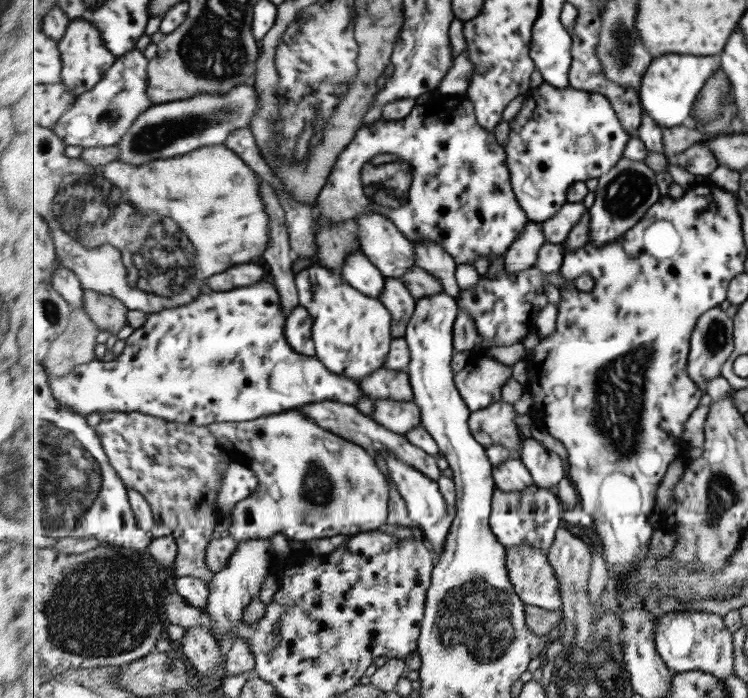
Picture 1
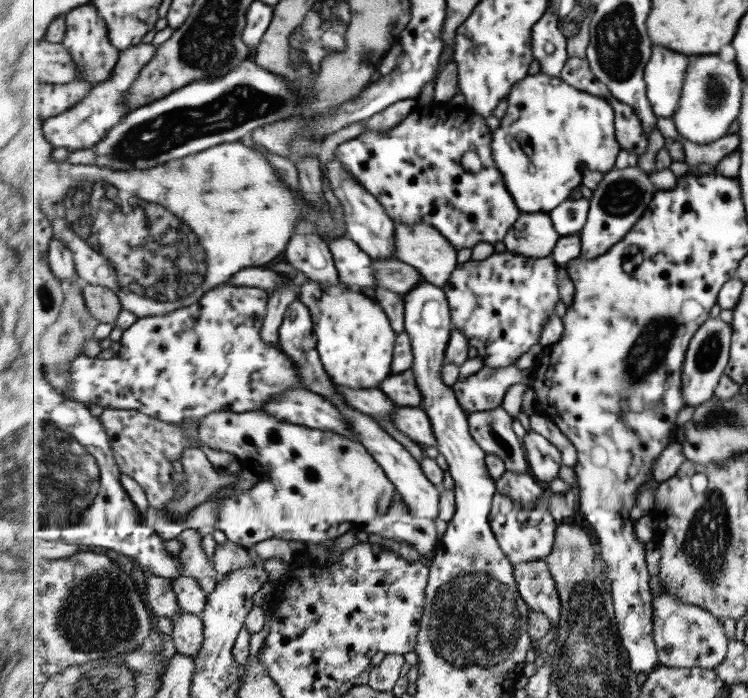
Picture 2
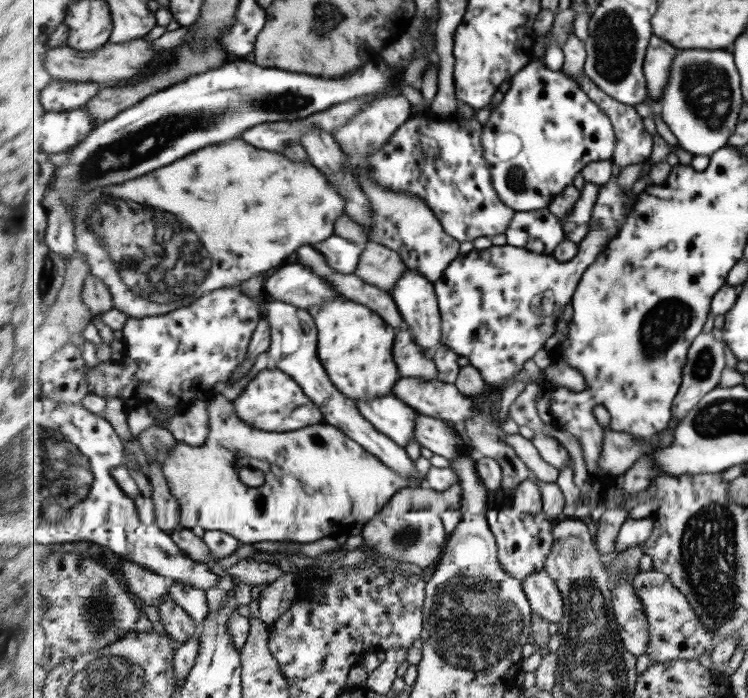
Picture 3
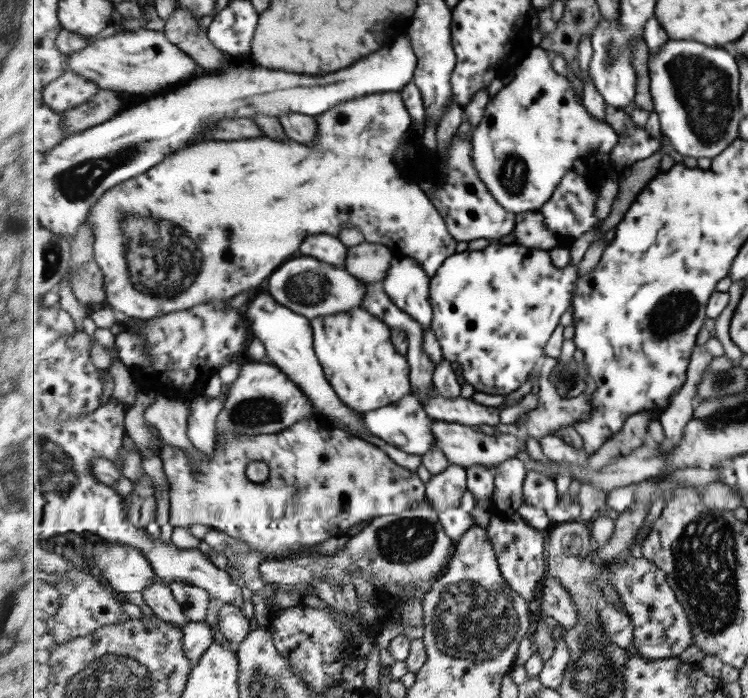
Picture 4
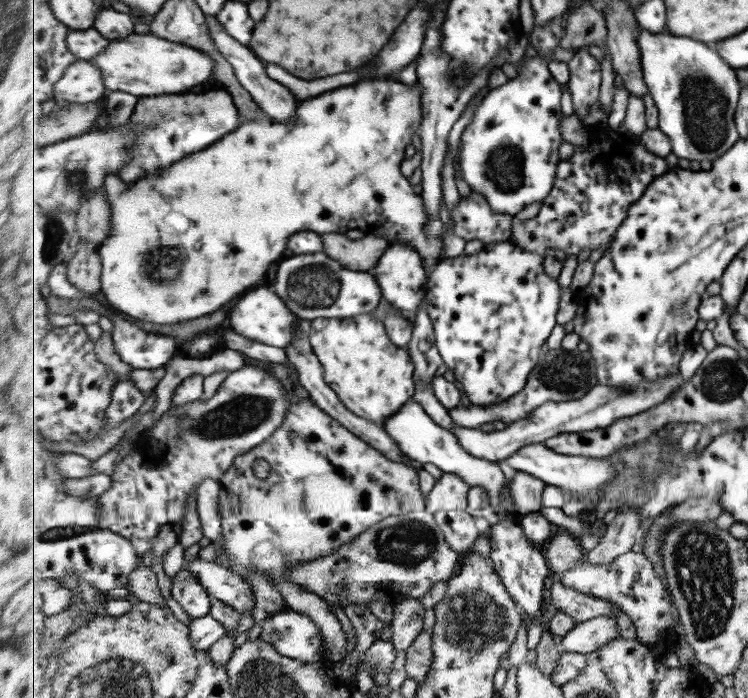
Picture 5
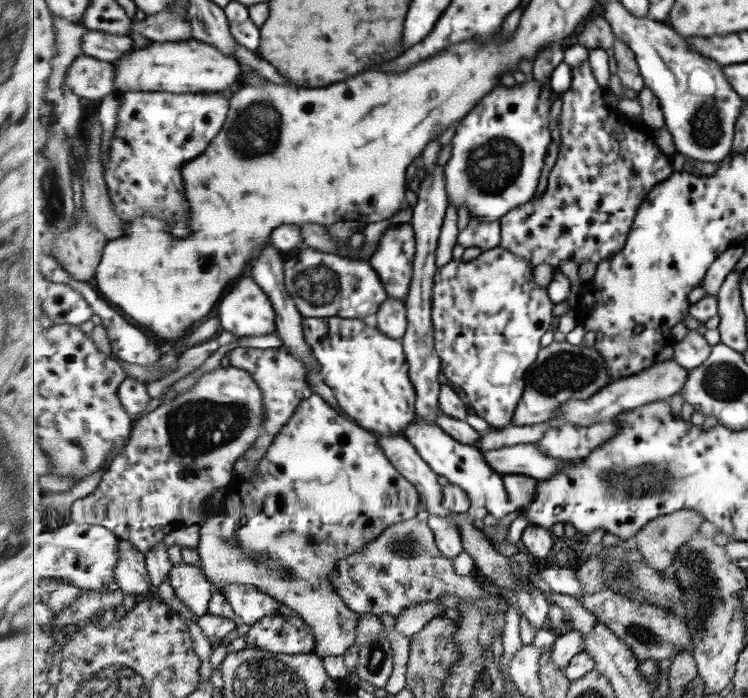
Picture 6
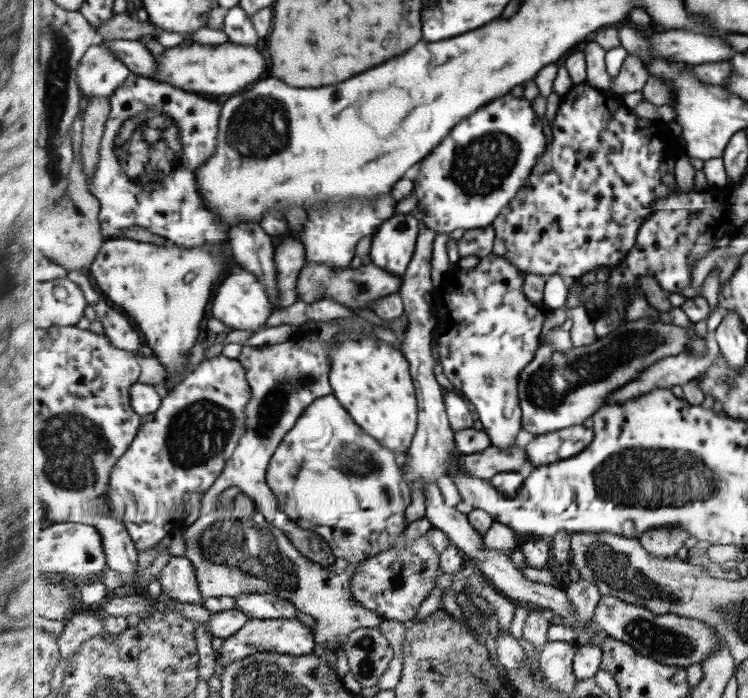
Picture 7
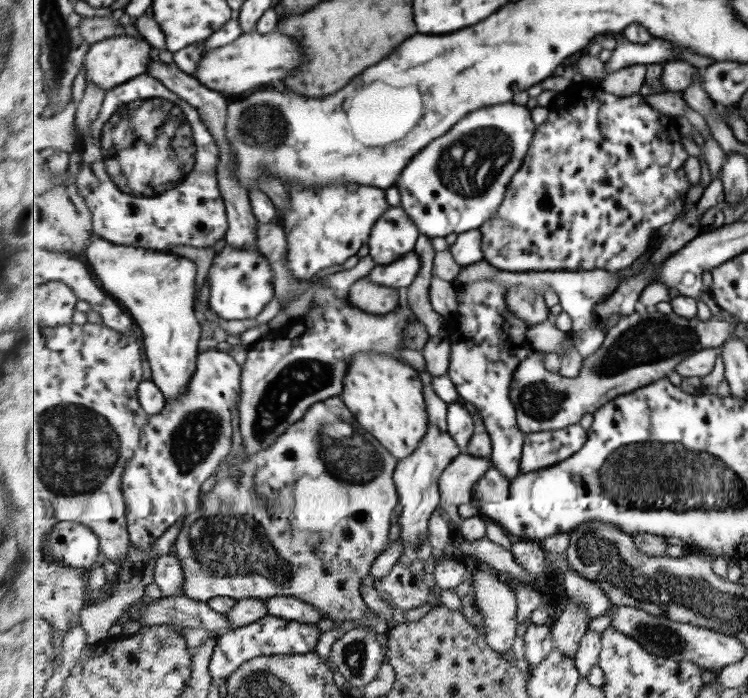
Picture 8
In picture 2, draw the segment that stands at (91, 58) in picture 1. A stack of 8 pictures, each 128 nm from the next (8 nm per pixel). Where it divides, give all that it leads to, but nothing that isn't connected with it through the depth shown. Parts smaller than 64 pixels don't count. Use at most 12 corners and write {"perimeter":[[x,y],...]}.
{"perimeter":[[89,3],[66,16],[62,43],[84,74],[107,81],[122,51]]}

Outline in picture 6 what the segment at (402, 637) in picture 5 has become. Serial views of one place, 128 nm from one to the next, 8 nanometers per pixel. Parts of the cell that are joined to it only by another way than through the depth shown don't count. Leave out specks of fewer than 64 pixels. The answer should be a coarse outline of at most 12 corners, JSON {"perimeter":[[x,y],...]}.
{"perimeter":[[441,600],[412,604],[397,616],[409,640],[445,612]]}

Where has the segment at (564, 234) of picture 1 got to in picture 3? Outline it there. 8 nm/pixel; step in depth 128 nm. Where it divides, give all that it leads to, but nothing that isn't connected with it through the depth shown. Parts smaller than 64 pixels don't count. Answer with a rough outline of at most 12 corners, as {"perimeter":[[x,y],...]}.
{"perimeter":[[585,180],[563,219],[565,239],[581,244],[590,230],[600,184]]}

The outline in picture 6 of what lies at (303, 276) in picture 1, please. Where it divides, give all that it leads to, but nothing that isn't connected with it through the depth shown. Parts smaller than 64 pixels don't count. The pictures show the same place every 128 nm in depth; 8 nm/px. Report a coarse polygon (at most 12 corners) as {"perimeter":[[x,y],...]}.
{"perimeter":[[347,317],[305,340],[357,425],[404,435],[417,392],[401,340]]}

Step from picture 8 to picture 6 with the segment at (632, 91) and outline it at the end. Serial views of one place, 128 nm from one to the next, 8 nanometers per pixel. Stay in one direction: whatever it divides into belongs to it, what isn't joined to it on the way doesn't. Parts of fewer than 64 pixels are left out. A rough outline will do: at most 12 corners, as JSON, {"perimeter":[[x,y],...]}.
{"perimeter":[[616,39],[616,75],[625,89],[646,88],[634,50]]}

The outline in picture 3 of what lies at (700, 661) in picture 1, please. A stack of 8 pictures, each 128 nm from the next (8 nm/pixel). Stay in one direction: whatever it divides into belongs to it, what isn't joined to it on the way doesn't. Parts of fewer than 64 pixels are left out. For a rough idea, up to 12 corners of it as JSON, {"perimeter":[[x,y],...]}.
{"perimeter":[[663,572],[634,574],[650,621],[646,654],[697,661],[717,636]]}

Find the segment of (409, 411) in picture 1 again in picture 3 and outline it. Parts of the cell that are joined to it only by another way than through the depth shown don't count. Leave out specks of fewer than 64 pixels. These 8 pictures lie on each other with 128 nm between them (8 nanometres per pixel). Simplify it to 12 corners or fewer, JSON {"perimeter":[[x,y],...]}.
{"perimeter":[[418,415],[415,440],[453,464],[465,451],[462,427]]}

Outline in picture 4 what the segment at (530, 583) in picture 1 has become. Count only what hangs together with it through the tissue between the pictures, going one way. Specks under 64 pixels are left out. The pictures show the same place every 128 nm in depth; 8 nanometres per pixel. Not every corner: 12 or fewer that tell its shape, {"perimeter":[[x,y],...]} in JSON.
{"perimeter":[[547,576],[541,617],[576,628],[579,607],[558,578]]}

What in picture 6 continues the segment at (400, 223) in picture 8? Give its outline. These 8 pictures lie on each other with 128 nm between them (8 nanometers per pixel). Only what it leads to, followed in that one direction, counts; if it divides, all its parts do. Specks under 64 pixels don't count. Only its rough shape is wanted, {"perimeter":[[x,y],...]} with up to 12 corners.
{"perimeter":[[410,223],[386,229],[370,258],[387,294],[410,294],[417,236]]}

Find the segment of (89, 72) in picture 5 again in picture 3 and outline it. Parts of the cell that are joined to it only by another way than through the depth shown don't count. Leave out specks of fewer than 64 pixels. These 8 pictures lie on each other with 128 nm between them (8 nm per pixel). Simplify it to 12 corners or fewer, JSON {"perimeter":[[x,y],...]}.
{"perimeter":[[53,81],[42,92],[49,112],[85,107],[102,86]]}

